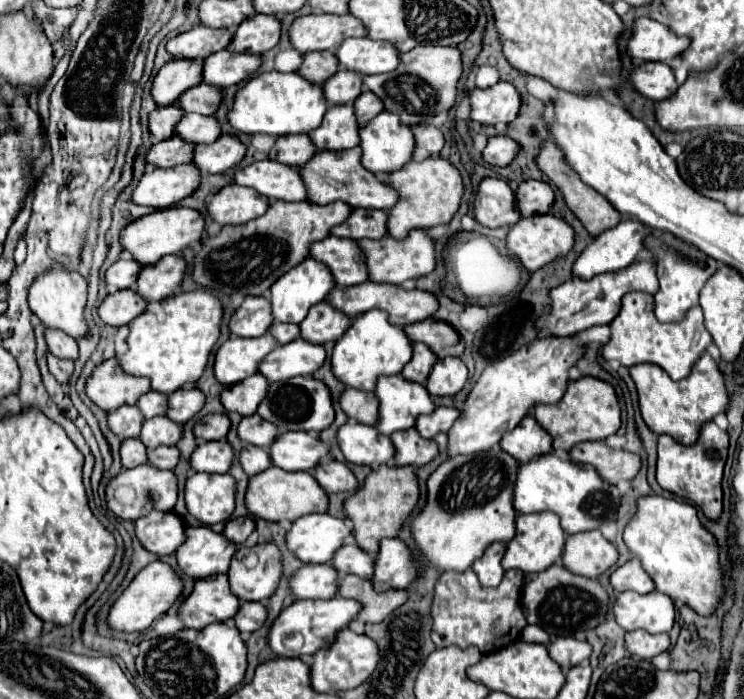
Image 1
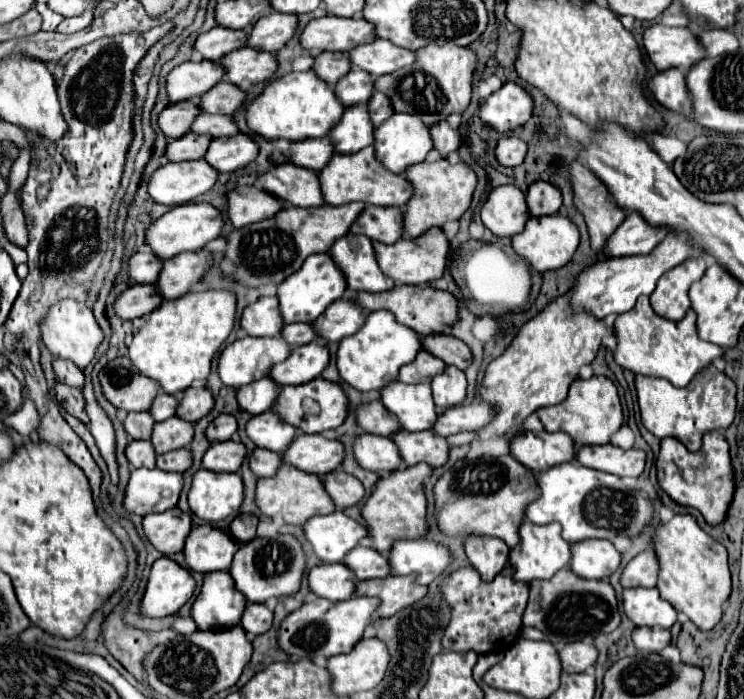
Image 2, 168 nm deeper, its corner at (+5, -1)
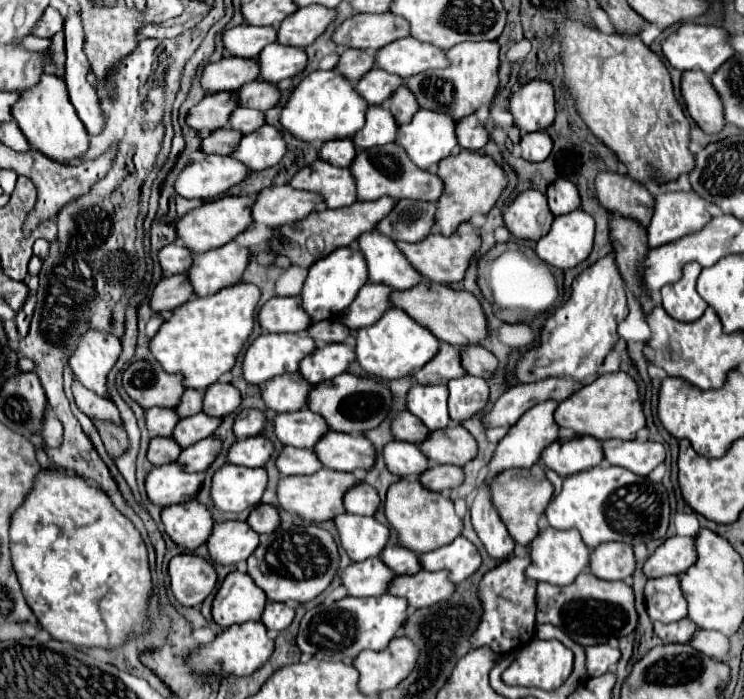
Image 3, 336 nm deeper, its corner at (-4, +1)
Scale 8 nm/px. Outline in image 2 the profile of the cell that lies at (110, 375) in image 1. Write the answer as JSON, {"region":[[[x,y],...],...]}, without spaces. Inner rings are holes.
{"region":[[[128,357],[110,361],[98,373],[104,397],[124,411],[148,411],[154,397],[160,393],[160,385],[154,379],[140,375]]]}

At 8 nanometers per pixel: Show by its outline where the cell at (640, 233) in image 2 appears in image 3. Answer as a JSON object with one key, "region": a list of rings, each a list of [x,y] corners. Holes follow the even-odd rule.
{"region":[[[665,191],[655,199],[655,215],[647,229],[649,247],[677,241],[711,221],[707,203],[693,191]]]}

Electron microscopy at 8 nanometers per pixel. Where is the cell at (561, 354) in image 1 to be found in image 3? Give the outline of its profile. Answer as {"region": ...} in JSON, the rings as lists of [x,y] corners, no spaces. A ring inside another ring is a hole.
{"region":[[[609,253],[591,267],[587,267],[575,281],[571,299],[559,307],[541,331],[541,341],[535,347],[529,347],[517,365],[519,383],[533,383],[545,377],[573,377],[579,383],[585,383],[591,375],[597,373],[607,353],[615,347],[619,335],[617,325],[627,317],[629,305],[623,289],[623,279],[619,275],[615,257]]]}

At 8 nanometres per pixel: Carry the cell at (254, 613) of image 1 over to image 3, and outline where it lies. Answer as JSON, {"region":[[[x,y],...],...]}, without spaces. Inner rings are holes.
{"region":[[[267,603],[265,607],[265,613],[263,613],[263,623],[267,629],[271,631],[283,631],[291,625],[295,617],[295,609],[291,603]]]}

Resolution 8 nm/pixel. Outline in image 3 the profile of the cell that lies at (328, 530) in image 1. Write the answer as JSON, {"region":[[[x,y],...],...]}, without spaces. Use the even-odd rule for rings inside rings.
{"region":[[[343,513],[335,517],[335,525],[339,529],[341,545],[351,557],[351,561],[365,561],[371,557],[379,557],[391,535],[389,527],[381,525],[373,517]]]}

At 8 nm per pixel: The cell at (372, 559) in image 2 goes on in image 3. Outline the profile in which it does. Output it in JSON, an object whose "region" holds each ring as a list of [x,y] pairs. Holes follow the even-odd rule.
{"region":[[[387,545],[381,553],[383,563],[395,571],[397,575],[405,575],[405,573],[417,573],[421,571],[421,563],[417,561],[417,553],[413,553],[411,549],[405,549],[401,545]]]}

